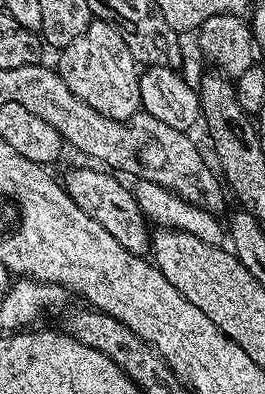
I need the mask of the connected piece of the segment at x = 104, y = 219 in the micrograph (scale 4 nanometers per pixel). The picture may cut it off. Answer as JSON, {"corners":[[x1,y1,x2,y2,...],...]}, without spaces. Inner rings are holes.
{"corners":[[76,167,68,176,63,176,62,185,67,189,68,196,74,201,74,205,78,205,78,209,82,209,82,213,94,217,94,221,98,221,98,225,102,225,102,229,106,229,106,233,110,233,110,237,114,237,114,241,122,245,122,249,130,249,130,253,135,255,147,256,153,232,148,231,150,220,142,213,133,188,119,183,124,181,117,178,111,170,92,167]]}

